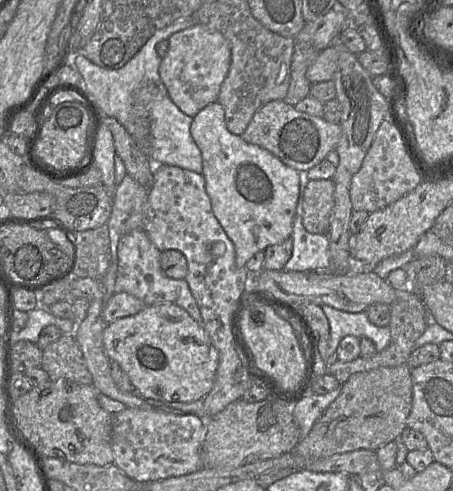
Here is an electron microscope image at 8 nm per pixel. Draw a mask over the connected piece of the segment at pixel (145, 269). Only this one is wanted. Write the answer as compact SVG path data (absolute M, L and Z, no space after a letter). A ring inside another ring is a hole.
M136 229L123 236L118 244L118 270L115 293L126 292L140 299L145 306L171 302L186 310L204 327L204 321L195 298L185 279L172 279L160 266L161 251L149 239L144 229Z

